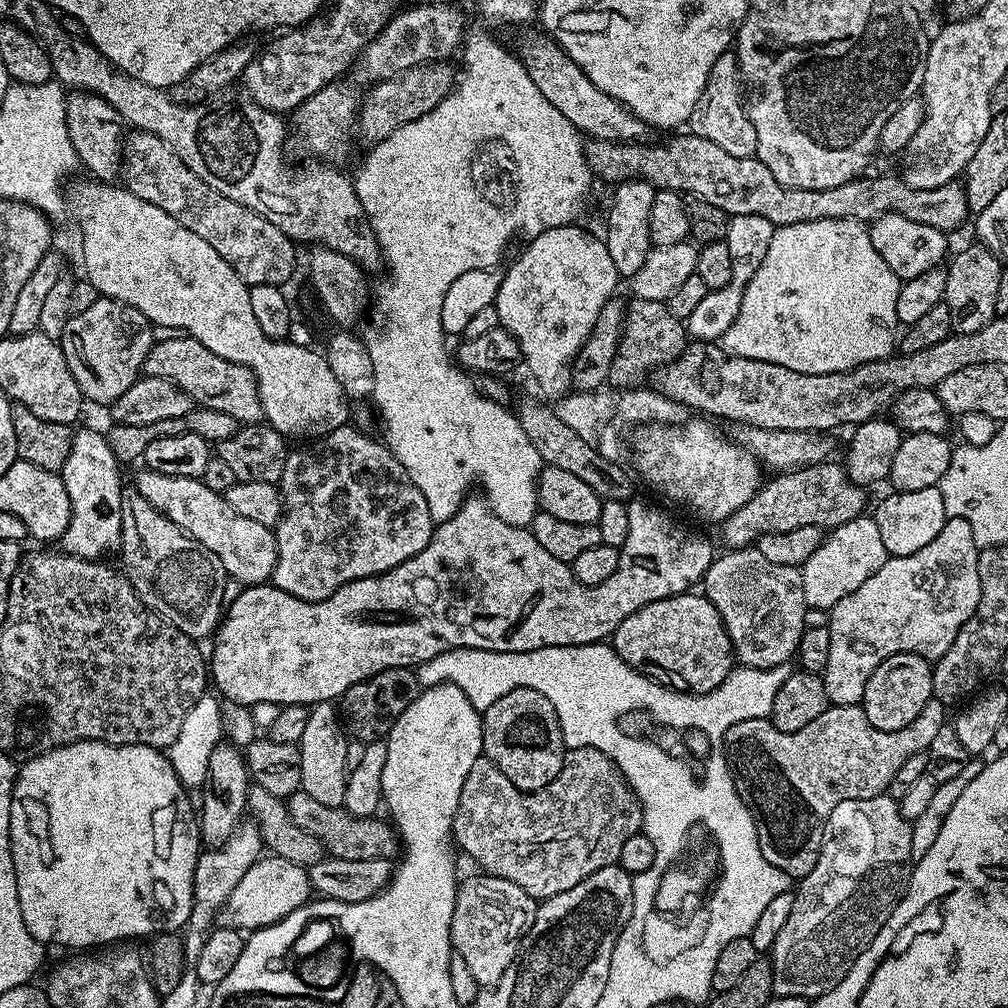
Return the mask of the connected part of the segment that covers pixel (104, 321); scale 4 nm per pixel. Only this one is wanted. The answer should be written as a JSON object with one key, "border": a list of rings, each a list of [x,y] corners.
{"border":[[[100,296],[87,310],[73,312],[58,343],[70,366],[70,374],[74,374],[74,382],[78,382],[81,397],[104,406],[111,406],[115,400],[122,398],[122,394],[126,394],[126,390],[130,390],[144,372],[144,363],[154,343],[152,332],[154,326],[144,317],[142,310],[134,310],[134,306],[126,306],[126,302],[111,300],[108,296]]]}

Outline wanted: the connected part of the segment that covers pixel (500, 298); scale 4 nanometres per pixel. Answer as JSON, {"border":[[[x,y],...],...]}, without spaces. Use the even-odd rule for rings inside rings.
{"border":[[[575,223],[563,224],[557,228],[546,230],[542,234],[531,237],[527,241],[528,244],[520,252],[520,257],[513,262],[508,268],[508,273],[505,271],[500,278],[500,289],[496,295],[494,307],[498,310],[498,318],[500,319],[500,327],[505,328],[518,342],[520,354],[522,357],[523,367],[528,367],[530,375],[536,379],[536,384],[545,392],[543,395],[548,398],[559,398],[572,388],[572,361],[576,359],[576,355],[580,353],[580,347],[588,340],[588,335],[594,330],[594,322],[598,322],[598,314],[602,314],[602,306],[606,306],[606,302],[611,296],[617,295],[618,277],[614,270],[614,262],[610,258],[610,250],[606,250],[603,239],[599,235],[591,236],[588,232],[583,232],[582,229],[576,228]]]}

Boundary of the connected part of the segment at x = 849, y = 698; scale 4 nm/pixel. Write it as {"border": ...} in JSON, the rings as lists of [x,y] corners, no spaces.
{"border":[[[949,518],[944,521],[944,528],[930,542],[930,546],[922,546],[918,554],[909,556],[889,556],[875,574],[870,574],[854,594],[846,594],[842,602],[830,609],[826,627],[830,634],[830,658],[826,661],[826,670],[822,673],[829,705],[860,704],[864,699],[866,682],[870,674],[886,658],[899,652],[913,652],[934,662],[954,646],[954,638],[958,638],[958,630],[974,614],[980,597],[980,579],[978,578],[978,558],[980,549],[974,542],[974,530],[970,530],[970,522],[962,518]]]}

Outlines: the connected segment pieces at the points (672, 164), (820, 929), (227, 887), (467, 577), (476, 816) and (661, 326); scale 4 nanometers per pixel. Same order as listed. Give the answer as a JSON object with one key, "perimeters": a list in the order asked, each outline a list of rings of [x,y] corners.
{"perimeters":[[[[685,134],[676,136],[669,144],[648,144],[649,142],[625,142],[622,140],[593,140],[589,139],[584,145],[584,161],[593,177],[609,180],[609,185],[615,186],[622,180],[645,180],[658,190],[679,192],[689,197],[698,198],[702,202],[710,202],[710,206],[718,206],[729,218],[738,214],[758,214],[773,224],[797,224],[798,222],[818,222],[819,220],[858,220],[871,222],[887,212],[902,214],[902,218],[914,218],[914,222],[922,222],[926,226],[934,226],[934,230],[952,234],[955,228],[964,224],[964,219],[970,216],[964,185],[953,182],[946,186],[938,186],[934,190],[914,190],[906,186],[899,175],[876,176],[865,175],[858,180],[851,180],[842,186],[830,186],[830,190],[798,190],[787,188],[766,170],[766,166],[755,156],[734,158],[734,154],[726,154],[722,146],[714,146],[714,142],[706,142],[706,138]]],[[[885,794],[883,796],[875,796],[874,798],[838,802],[838,806],[834,806],[834,810],[830,810],[828,820],[824,823],[818,862],[814,866],[814,870],[810,870],[810,874],[806,874],[799,881],[800,888],[798,884],[798,887],[795,889],[794,906],[790,910],[790,918],[782,925],[782,931],[778,933],[778,938],[774,938],[772,943],[770,963],[772,966],[773,993],[778,996],[797,996],[811,1002],[816,997],[834,990],[834,986],[838,986],[838,982],[842,982],[842,978],[846,978],[846,974],[852,969],[853,962],[862,954],[862,950],[866,950],[866,946],[870,946],[870,942],[874,942],[878,930],[882,930],[882,926],[888,921],[892,911],[896,909],[896,903],[903,898],[904,892],[908,888],[909,865],[912,863],[912,825],[900,812],[899,803],[891,795]]],[[[252,822],[241,823],[226,843],[219,845],[218,850],[201,851],[194,866],[192,913],[182,929],[182,956],[189,965],[194,966],[198,962],[198,954],[202,954],[202,946],[206,946],[206,938],[212,933],[219,908],[224,906],[242,876],[254,866],[264,851],[264,839]]],[[[472,494],[465,499],[459,510],[449,520],[439,521],[433,527],[432,537],[426,550],[414,554],[414,558],[402,562],[402,566],[394,566],[394,570],[386,570],[377,576],[350,582],[337,590],[330,598],[311,604],[302,598],[294,598],[294,594],[286,594],[286,590],[276,587],[271,582],[245,587],[240,590],[244,592],[238,593],[233,600],[231,597],[214,633],[214,639],[211,641],[211,643],[213,642],[212,656],[210,652],[211,683],[214,688],[217,688],[215,691],[225,701],[227,701],[226,699],[233,700],[236,704],[251,706],[260,702],[272,702],[281,706],[286,704],[313,706],[324,701],[339,701],[344,692],[350,690],[350,686],[354,686],[382,670],[387,668],[415,669],[417,666],[425,664],[430,658],[438,658],[438,654],[455,648],[477,648],[495,652],[529,652],[550,646],[578,646],[579,644],[598,644],[607,641],[614,629],[626,618],[630,618],[630,614],[642,610],[642,606],[646,606],[650,602],[658,602],[662,598],[680,596],[684,592],[695,589],[703,581],[706,570],[712,565],[714,559],[711,542],[702,533],[691,532],[686,525],[679,524],[670,513],[663,512],[662,509],[655,508],[652,504],[643,504],[639,498],[627,501],[627,505],[630,514],[628,543],[621,551],[618,570],[614,570],[614,574],[610,574],[610,578],[606,578],[606,582],[602,582],[602,586],[582,586],[582,582],[578,582],[574,578],[570,565],[554,558],[554,554],[548,553],[538,543],[538,538],[534,538],[531,530],[510,526],[510,522],[502,522],[502,518],[498,518],[492,513],[492,508],[483,495]]],[[[574,748],[567,753],[564,769],[558,774],[558,778],[554,778],[554,782],[550,782],[537,792],[518,790],[518,786],[514,786],[514,782],[510,782],[510,778],[506,778],[506,774],[502,774],[502,770],[498,770],[498,766],[494,766],[494,762],[490,762],[486,758],[476,760],[474,766],[470,766],[470,774],[466,774],[466,782],[462,782],[462,794],[458,798],[458,810],[454,814],[452,823],[452,839],[455,847],[461,853],[464,851],[480,867],[477,869],[481,873],[506,878],[506,882],[514,882],[514,886],[522,886],[522,890],[526,890],[526,894],[530,894],[539,902],[549,900],[554,894],[562,894],[562,890],[570,890],[570,886],[578,886],[578,882],[590,878],[590,874],[602,870],[602,866],[617,863],[622,846],[631,835],[641,831],[643,822],[644,812],[640,809],[640,799],[637,798],[635,790],[628,785],[628,779],[620,773],[618,765],[609,756],[602,754],[602,750]]],[[[633,299],[628,304],[618,354],[614,356],[614,366],[610,366],[608,384],[616,390],[643,385],[656,369],[680,357],[685,347],[685,321],[674,318],[665,301]]]]}

